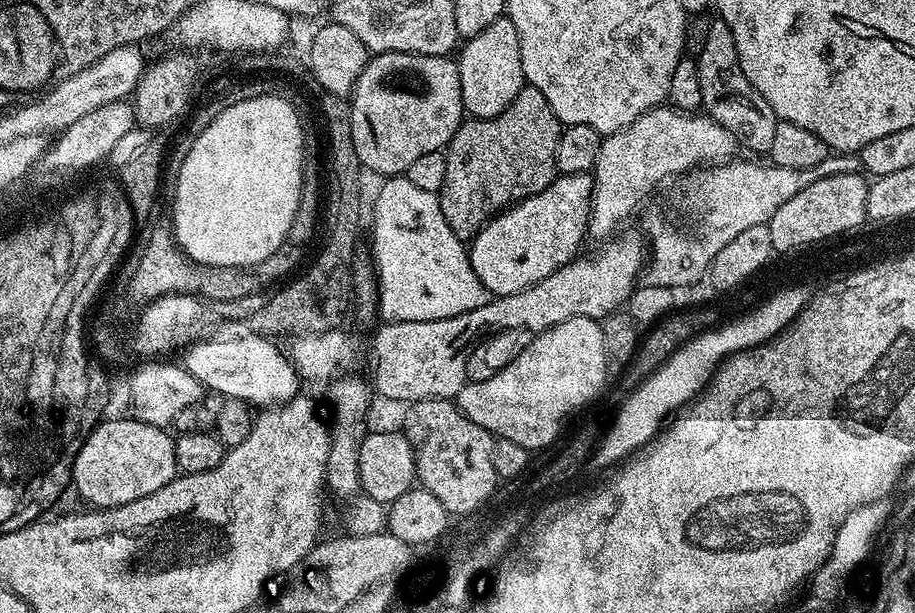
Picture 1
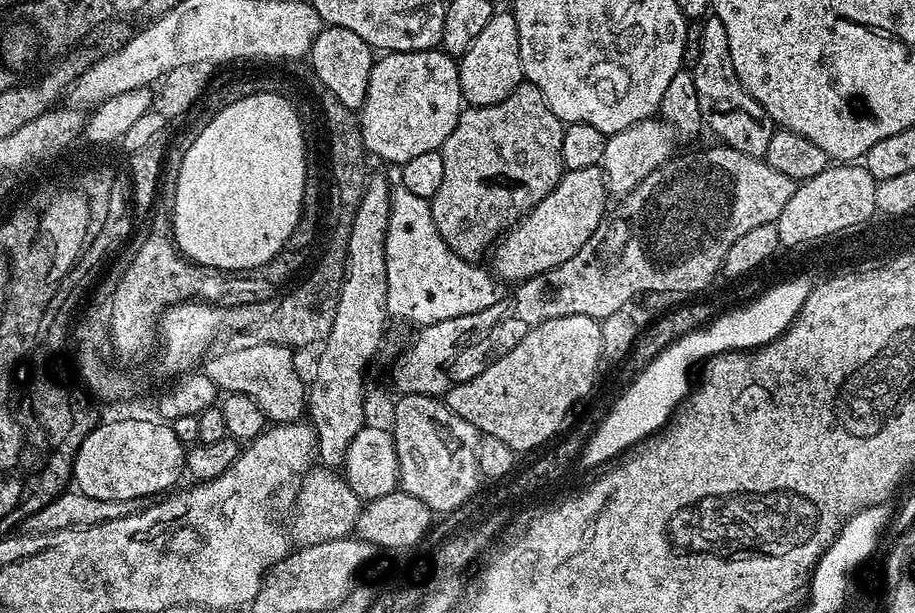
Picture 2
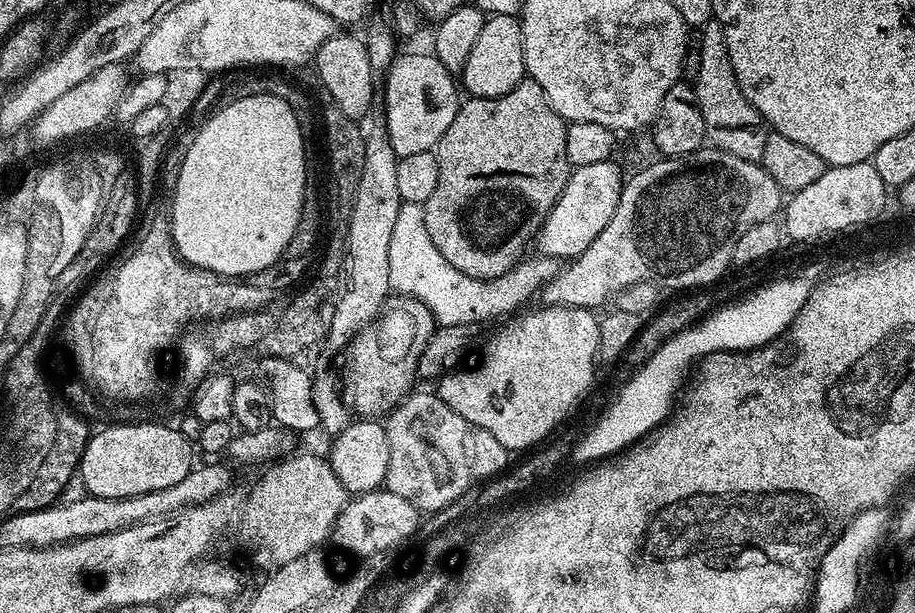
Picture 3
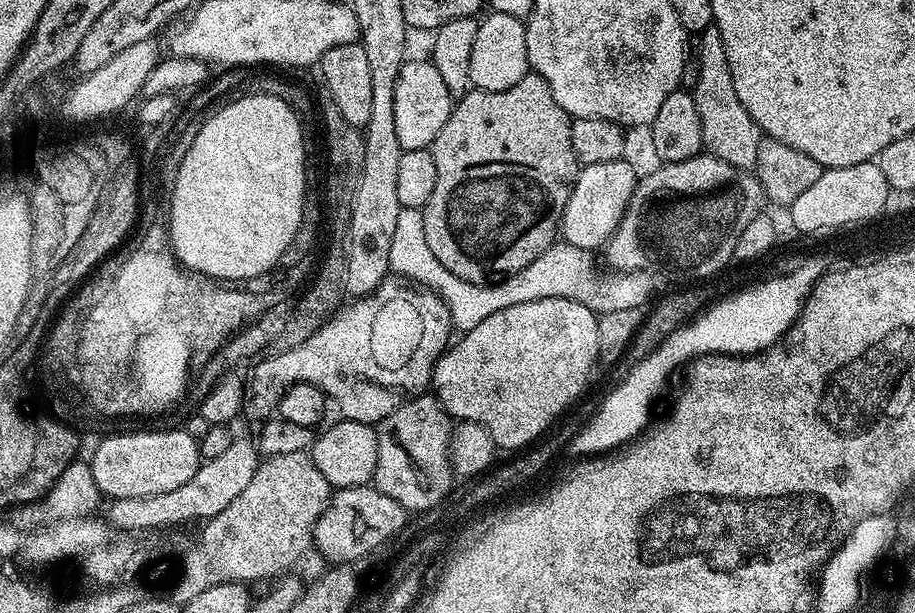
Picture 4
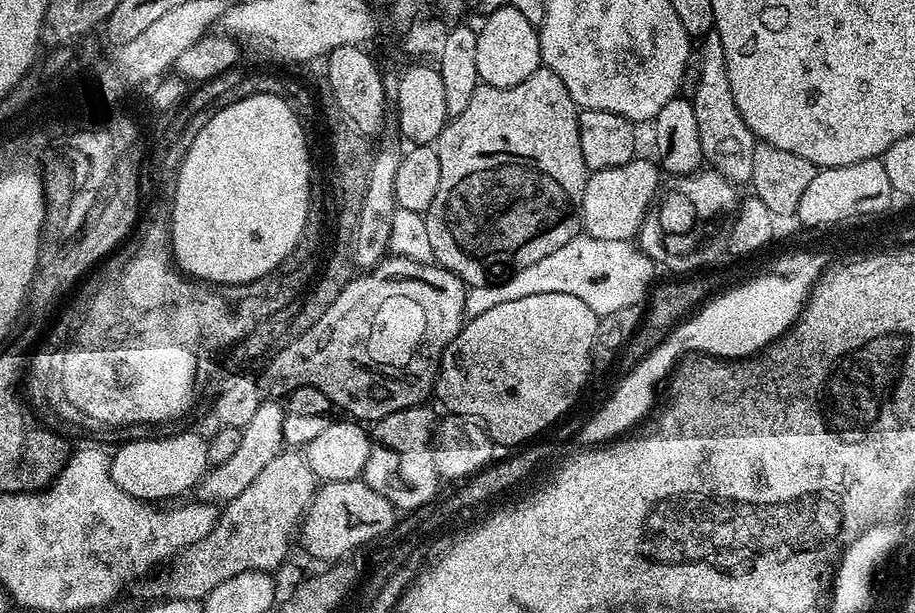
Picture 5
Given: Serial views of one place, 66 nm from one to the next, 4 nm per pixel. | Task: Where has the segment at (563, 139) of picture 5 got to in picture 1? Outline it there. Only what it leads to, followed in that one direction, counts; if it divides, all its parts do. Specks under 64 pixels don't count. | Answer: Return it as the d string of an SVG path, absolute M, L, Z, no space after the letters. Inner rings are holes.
M525 86L518 94L518 98L514 98L514 102L510 102L510 106L502 110L502 114L489 120L468 118L461 123L451 142L446 145L446 182L442 182L438 193L442 214L450 230L460 241L471 241L477 230L496 213L546 190L546 186L552 184L558 175L556 147L561 131L562 125L554 110L550 110L550 102L546 102L542 90L531 86Z

